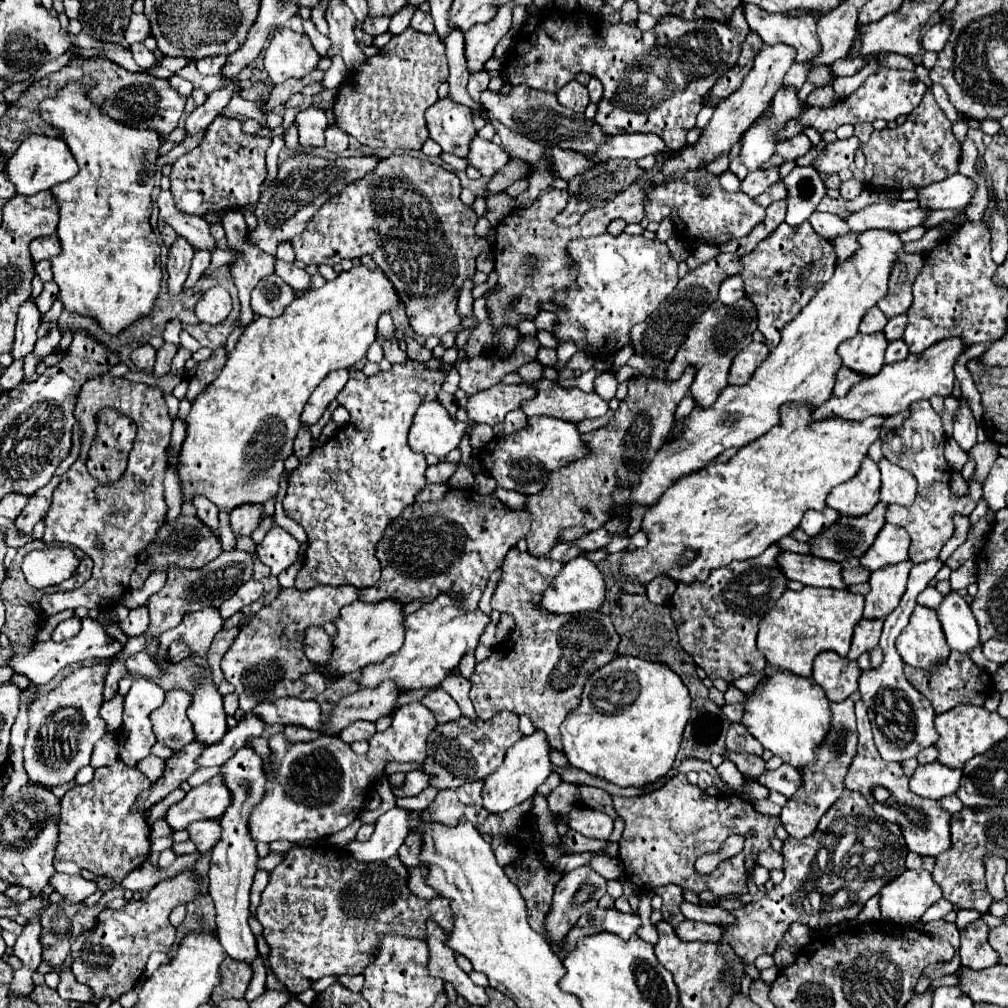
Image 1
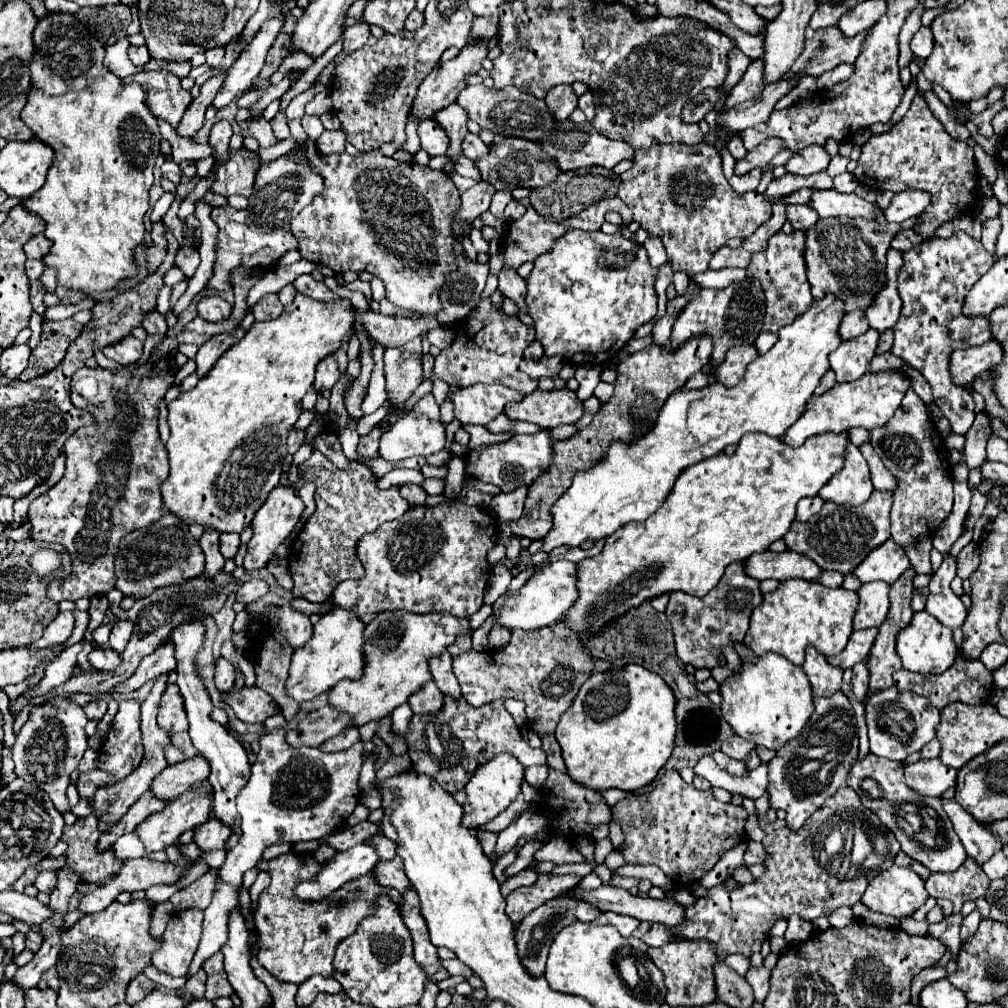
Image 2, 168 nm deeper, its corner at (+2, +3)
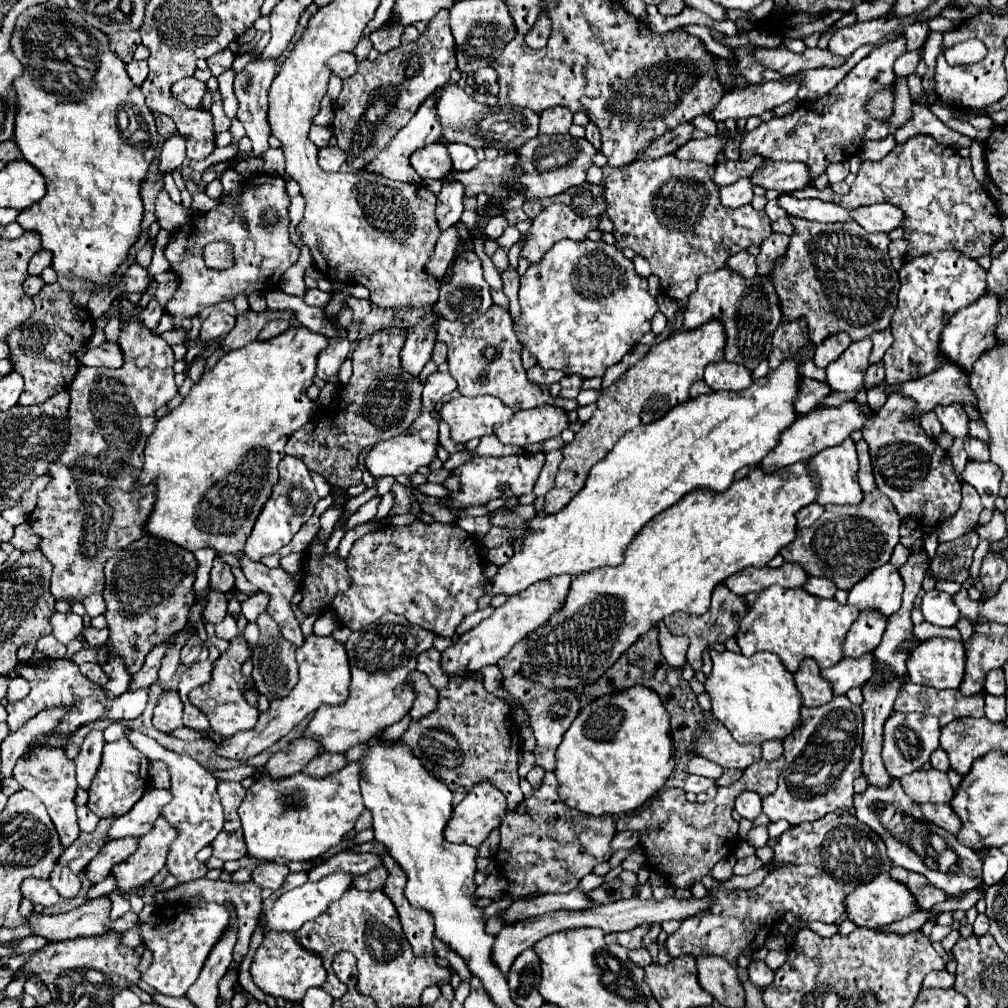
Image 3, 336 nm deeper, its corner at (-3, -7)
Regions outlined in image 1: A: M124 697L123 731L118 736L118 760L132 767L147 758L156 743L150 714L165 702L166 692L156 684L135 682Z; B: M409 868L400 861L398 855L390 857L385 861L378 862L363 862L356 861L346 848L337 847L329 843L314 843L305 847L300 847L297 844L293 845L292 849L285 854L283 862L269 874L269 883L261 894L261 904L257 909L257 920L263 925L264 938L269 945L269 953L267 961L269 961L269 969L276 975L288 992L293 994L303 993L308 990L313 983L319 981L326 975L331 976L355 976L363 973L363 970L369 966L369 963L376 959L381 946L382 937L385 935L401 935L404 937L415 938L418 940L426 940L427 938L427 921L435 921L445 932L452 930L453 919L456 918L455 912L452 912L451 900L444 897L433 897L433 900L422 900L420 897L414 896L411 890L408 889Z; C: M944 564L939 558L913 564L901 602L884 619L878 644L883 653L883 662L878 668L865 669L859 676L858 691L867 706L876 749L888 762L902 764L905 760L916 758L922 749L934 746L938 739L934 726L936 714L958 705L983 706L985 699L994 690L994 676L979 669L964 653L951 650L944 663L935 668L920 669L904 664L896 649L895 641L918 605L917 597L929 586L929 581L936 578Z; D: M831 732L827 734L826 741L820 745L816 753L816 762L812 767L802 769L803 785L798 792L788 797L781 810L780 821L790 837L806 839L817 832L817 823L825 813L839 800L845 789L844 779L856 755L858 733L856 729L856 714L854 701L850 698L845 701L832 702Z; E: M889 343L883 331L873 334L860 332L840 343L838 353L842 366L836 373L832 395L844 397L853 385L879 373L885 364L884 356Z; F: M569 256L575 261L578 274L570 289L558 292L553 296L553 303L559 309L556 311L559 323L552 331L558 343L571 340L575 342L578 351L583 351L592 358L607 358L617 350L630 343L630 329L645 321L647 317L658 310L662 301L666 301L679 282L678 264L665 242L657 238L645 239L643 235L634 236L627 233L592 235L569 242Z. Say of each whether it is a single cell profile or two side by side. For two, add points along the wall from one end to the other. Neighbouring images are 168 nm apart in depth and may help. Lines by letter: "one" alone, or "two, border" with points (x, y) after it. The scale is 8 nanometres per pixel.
A: one
B: one
C: two, border (905, 664), (903, 676), (925, 697), (936, 713)
D: one
E: two, border (842, 366), (859, 373), (863, 372), (867, 376)
F: one

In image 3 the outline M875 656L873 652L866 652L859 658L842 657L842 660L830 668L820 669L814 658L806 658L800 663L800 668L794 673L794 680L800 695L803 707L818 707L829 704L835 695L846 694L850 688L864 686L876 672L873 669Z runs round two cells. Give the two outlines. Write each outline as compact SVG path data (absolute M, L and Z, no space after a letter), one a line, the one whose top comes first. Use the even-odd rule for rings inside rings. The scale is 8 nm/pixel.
M866 652L859 658L842 657L838 664L821 669L821 675L831 683L835 695L846 694L850 688L864 686L875 676L874 664L873 652Z
M814 658L802 660L800 668L794 673L794 680L802 696L803 707L823 706L835 698L831 683L821 675Z

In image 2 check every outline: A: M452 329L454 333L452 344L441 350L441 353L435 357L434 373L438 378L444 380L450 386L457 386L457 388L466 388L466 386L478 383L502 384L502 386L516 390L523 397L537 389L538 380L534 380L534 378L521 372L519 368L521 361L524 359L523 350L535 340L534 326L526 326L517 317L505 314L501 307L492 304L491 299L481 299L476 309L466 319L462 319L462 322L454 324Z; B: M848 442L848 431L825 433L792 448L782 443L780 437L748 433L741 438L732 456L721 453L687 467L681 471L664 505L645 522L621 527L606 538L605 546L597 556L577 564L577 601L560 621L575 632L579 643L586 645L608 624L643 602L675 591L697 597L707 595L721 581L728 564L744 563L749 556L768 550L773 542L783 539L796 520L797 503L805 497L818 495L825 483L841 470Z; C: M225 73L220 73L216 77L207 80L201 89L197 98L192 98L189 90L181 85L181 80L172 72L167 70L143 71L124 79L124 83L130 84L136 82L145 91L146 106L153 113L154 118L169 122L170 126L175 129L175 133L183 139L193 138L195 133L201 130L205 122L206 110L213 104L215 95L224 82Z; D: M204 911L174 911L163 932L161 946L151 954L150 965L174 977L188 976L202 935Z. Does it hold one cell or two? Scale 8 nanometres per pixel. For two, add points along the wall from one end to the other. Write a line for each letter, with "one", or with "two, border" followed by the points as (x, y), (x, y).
A: one
B: one
C: two, border (193, 98), (182, 113), (174, 128)
D: one

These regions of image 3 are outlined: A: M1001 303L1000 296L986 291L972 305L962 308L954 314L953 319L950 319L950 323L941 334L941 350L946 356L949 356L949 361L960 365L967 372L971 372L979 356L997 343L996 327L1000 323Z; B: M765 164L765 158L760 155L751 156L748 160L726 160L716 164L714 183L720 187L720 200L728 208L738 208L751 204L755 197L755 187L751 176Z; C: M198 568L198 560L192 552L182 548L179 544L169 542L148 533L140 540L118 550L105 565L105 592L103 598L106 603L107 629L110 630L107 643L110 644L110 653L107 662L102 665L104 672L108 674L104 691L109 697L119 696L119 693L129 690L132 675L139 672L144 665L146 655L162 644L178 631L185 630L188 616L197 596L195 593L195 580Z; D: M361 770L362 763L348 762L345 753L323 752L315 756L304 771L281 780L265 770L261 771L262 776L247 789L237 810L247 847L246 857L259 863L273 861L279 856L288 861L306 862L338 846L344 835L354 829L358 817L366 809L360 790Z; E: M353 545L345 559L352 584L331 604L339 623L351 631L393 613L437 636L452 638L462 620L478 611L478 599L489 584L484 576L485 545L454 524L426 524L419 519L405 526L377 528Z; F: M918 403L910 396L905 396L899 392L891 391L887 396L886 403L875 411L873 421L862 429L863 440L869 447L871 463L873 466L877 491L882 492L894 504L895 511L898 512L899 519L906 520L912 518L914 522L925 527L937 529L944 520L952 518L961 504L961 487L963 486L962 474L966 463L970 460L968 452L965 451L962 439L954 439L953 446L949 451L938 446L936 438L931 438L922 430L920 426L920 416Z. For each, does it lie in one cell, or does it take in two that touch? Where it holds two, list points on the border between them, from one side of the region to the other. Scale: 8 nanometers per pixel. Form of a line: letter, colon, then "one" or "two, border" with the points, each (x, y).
A: one
B: two, border (750, 177), (745, 176), (720, 187)
C: two, border (109, 657), (118, 655), (125, 662), (127, 671), (131, 675)
D: two, border (348, 762), (336, 771), (323, 776), (310, 775), (303, 771)
E: one
F: two, border (949, 451), (948, 455), (954, 475), (961, 482)

